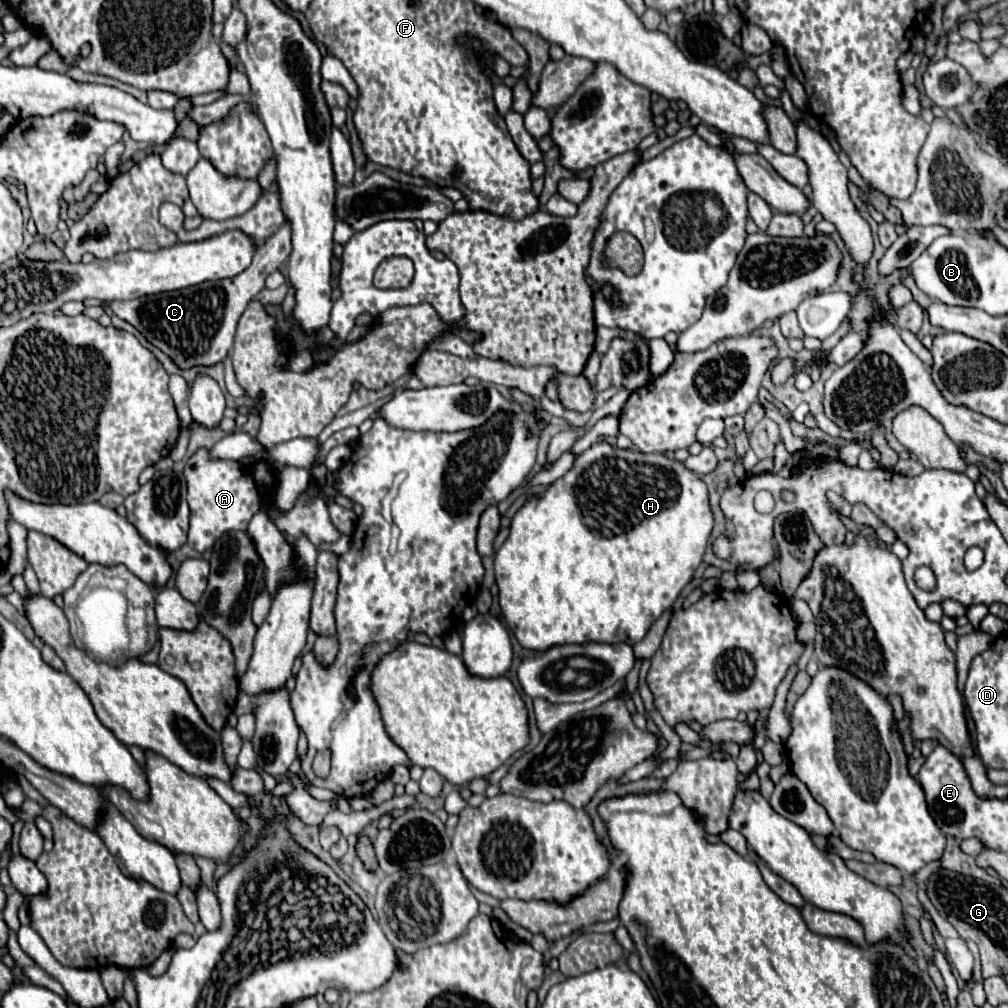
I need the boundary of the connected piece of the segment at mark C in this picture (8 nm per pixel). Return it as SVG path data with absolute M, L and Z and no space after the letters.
M286 222L276 234L272 234L264 246L254 254L252 264L234 278L224 278L216 282L202 282L198 286L150 294L126 302L110 302L112 312L130 322L138 332L156 348L160 348L178 368L188 370L194 366L216 366L220 364L228 350L232 348L234 332L238 320L250 300L264 288L266 276L276 272L292 250L290 242L290 222Z

